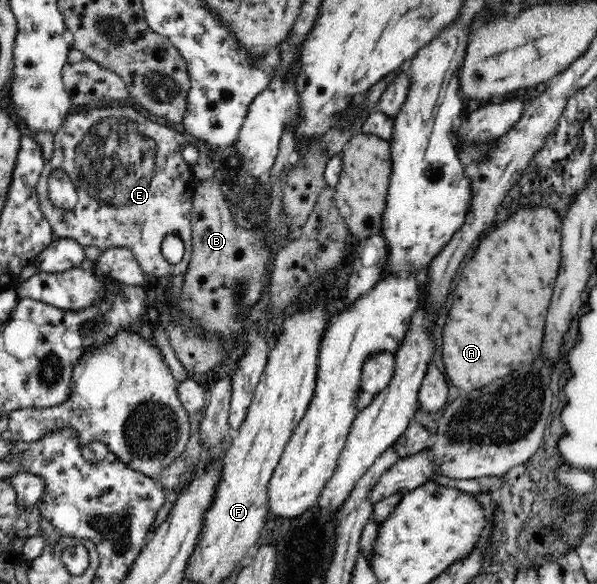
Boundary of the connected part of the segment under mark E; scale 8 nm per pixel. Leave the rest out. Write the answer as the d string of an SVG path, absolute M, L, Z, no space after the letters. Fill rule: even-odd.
M132 103L127 104L113 104L108 106L93 107L92 109L78 109L69 113L66 117L65 123L61 128L61 131L53 136L54 153L52 154L51 160L43 166L43 171L41 172L38 184L37 184L37 195L39 198L40 209L44 213L44 216L48 219L50 226L52 227L52 232L57 237L66 237L76 240L82 246L96 246L100 250L105 251L112 247L129 248L136 257L136 260L140 263L141 269L146 274L152 274L156 278L164 278L165 276L178 275L181 276L187 271L191 252L193 249L192 244L192 223L191 223L191 212L194 208L194 193L197 187L197 180L194 175L190 172L190 164L187 164L182 157L182 150L188 146L186 138L182 136L179 131L173 130L170 127L166 127L162 124L150 121L145 116L146 112ZM54 168L61 168L64 172L68 173L68 176L72 179L74 186L77 190L77 195L79 196L79 202L76 204L74 209L64 210L58 209L58 206L54 205L50 201L49 192L47 189L47 180L49 174L54 171ZM168 234L176 234L185 246L184 257L178 264L170 264L162 254L161 244L165 236Z

